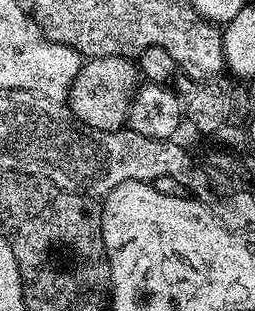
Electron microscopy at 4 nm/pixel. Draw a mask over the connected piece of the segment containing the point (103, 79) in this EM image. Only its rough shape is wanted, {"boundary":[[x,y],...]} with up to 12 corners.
{"boundary":[[82,61],[67,105],[82,126],[128,123],[139,66]]}

